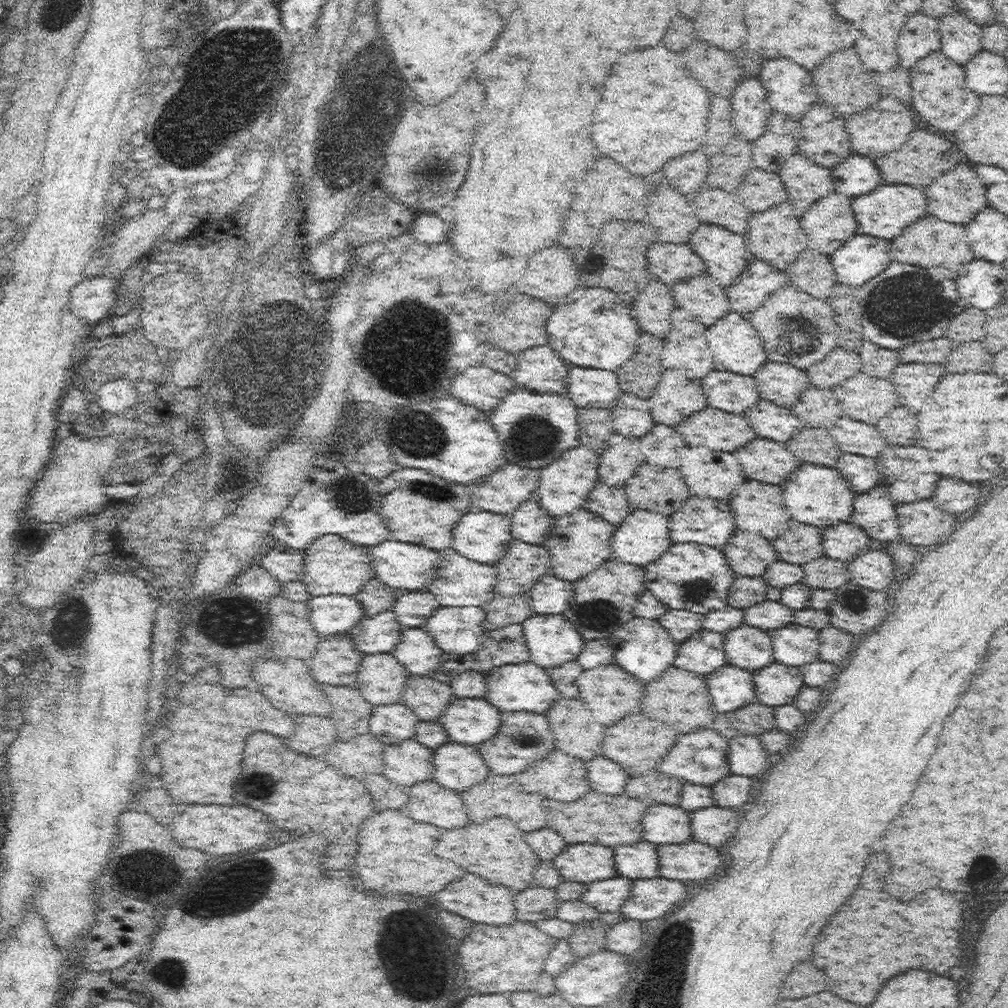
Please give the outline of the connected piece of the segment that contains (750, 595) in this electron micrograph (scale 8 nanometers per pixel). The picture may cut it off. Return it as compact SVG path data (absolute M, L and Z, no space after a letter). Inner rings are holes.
M738 576L730 588L729 605L732 608L748 609L764 602L767 600L768 585L763 576Z

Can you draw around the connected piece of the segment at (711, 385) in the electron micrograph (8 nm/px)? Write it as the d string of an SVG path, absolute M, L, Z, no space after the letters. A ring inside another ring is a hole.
M722 370L710 371L704 378L704 392L708 406L738 415L748 412L761 399L754 375L744 376Z

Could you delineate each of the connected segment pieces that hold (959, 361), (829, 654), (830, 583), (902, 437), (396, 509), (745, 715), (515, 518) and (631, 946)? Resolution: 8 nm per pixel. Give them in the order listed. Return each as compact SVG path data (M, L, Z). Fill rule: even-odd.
M980 340L962 342L950 352L950 358L944 364L946 371L951 374L993 373L992 352L988 351Z
M829 626L819 631L819 658L822 661L828 661L842 667L842 660L850 658L850 652L853 652L858 640L852 633L843 631L841 628Z
M828 555L816 558L813 562L802 567L803 582L814 590L837 591L851 583L849 565Z
M896 408L894 412L889 412L880 418L876 428L888 438L887 442L898 446L916 446L920 438L918 418L908 408Z
M397 467L392 474L379 480L379 490L383 497L382 515L388 521L392 538L416 543L437 551L452 546L454 530L460 518L470 513L470 486L448 484L440 477L430 476L424 469Z
M756 702L727 714L731 726L739 736L760 737L776 729L775 707Z
M528 502L511 515L511 523L514 538L533 545L544 545L552 532L554 518L542 510L538 502Z
M636 920L608 922L607 948L618 954L634 954L642 946L642 928Z

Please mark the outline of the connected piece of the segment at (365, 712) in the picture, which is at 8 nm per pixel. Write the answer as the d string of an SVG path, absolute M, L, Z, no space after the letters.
M332 685L324 686L325 693L333 705L331 716L340 730L337 738L342 742L350 742L361 734L369 732L373 704L364 698L359 687L346 688Z

